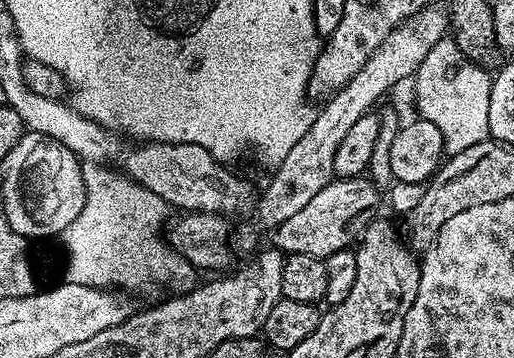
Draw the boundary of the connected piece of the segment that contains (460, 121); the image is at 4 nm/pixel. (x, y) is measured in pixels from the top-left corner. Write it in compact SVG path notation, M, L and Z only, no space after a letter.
M443 40L442 42L436 44L431 50L430 57L419 67L416 73L416 81L414 90L418 93L418 111L417 113L421 117L427 118L432 124L436 124L436 128L440 128L442 133L442 144L447 155L459 154L464 152L464 148L472 148L472 144L480 144L481 142L487 141L490 138L490 129L488 128L488 100L490 99L490 83L492 81L491 75L485 74L484 71L478 67L478 64L470 64L474 66L458 66L458 61L464 58L463 51L460 49L457 41L454 40Z

